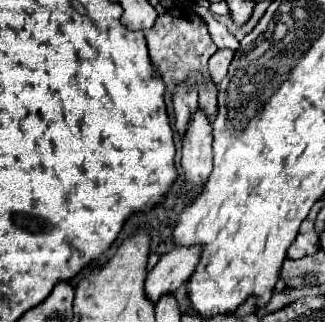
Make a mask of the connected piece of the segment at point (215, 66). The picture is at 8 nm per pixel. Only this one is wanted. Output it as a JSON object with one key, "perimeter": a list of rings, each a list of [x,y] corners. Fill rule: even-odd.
{"perimeter":[[[217,50],[211,58],[209,58],[209,72],[213,74],[213,82],[219,84],[225,76],[227,76],[227,68],[233,60],[233,52],[231,50]]]}

